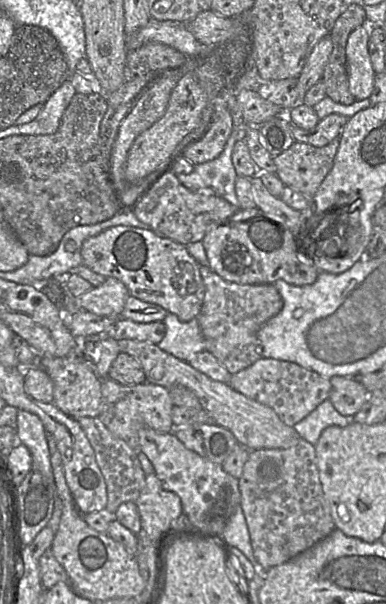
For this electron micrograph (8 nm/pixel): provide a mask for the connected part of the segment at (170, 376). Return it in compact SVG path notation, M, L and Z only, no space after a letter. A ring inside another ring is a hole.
M122 339L118 341L118 346L120 353L131 355L139 361L145 373L146 382L165 388L182 385L194 392L202 408L212 416L215 424L229 430L238 443L247 449L289 448L301 439L295 428L286 425L269 406L246 397L229 384L211 379L193 368L187 361L180 360L161 350L158 345L145 341Z

